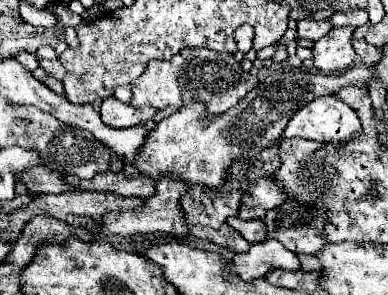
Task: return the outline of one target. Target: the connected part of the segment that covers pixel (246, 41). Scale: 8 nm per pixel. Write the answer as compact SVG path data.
M241 25L235 29L235 41L237 41L237 47L239 51L247 53L253 45L253 37L255 37L255 31L251 25Z

